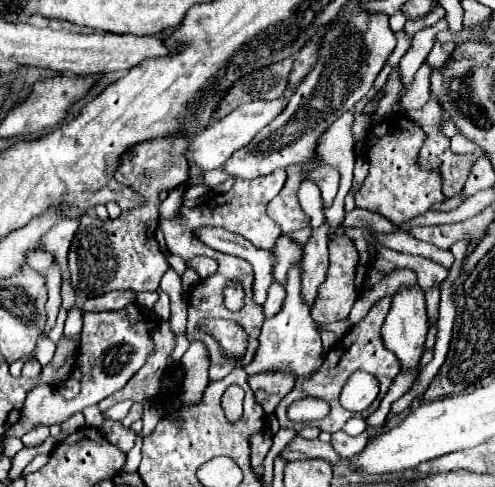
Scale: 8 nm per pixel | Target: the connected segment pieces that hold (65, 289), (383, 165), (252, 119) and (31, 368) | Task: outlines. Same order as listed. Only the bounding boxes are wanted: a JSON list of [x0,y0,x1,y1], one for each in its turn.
[[62,281,76,311],[356,115,444,225],[186,99,286,171],[22,359,42,379]]

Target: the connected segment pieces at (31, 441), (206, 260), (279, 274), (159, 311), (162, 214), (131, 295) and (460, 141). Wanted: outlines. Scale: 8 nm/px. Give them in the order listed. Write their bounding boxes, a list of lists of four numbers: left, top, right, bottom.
[[22,425,50,445],[192,257,218,279],[271,237,303,283],[152,291,170,321],[158,191,184,219],[84,291,136,311],[451,133,477,154]]

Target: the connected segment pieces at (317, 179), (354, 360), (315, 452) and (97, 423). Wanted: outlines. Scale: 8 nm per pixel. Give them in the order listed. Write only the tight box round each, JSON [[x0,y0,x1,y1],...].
[[304,165,340,207],[274,297,398,433],[280,435,340,465],[82,405,104,429]]

